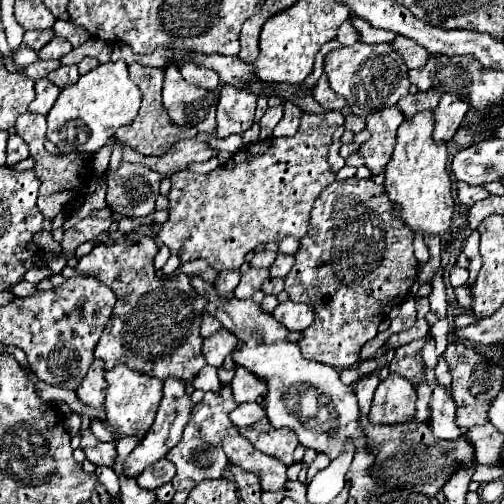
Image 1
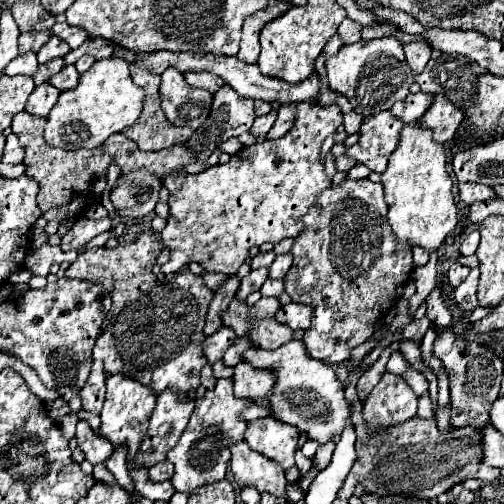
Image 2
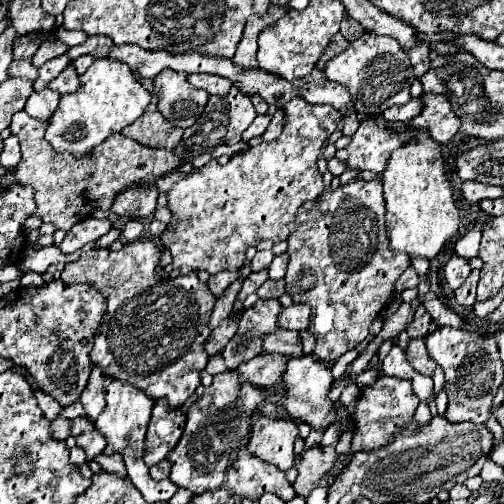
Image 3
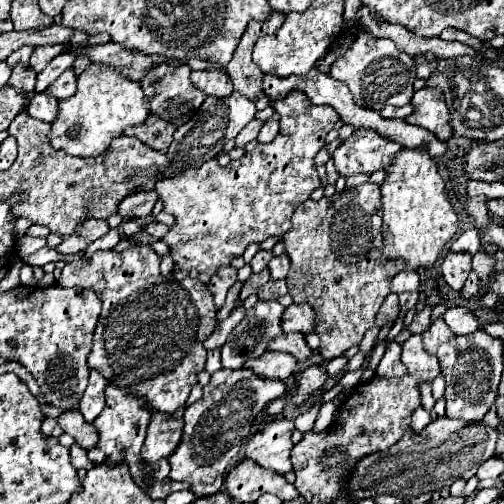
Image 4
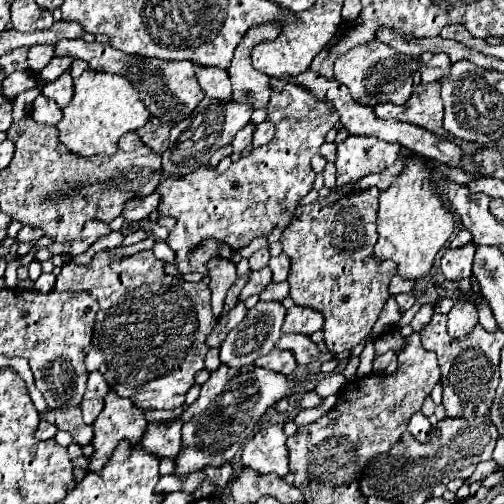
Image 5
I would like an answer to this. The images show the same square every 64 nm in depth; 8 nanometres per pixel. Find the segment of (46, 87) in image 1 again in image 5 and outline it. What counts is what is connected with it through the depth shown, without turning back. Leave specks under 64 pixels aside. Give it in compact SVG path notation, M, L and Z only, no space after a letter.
M38 96L34 100L30 114L38 124L48 124L48 126L56 126L62 118L62 110L56 106L54 100L48 100L46 96Z

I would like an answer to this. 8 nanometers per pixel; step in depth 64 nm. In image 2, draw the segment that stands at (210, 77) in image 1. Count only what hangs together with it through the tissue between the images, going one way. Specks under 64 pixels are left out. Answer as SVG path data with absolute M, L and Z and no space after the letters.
M188 72L188 74L184 74L184 78L192 88L204 88L212 94L224 86L224 80L220 80L218 76L210 74L210 72Z

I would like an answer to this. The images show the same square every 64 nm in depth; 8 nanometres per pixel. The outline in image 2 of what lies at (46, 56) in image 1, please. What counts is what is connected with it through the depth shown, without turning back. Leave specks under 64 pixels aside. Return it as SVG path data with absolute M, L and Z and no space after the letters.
M50 36L50 40L36 54L38 56L38 64L44 64L44 62L54 60L58 56L66 56L68 52L70 52L70 46L64 40L60 40L58 36Z

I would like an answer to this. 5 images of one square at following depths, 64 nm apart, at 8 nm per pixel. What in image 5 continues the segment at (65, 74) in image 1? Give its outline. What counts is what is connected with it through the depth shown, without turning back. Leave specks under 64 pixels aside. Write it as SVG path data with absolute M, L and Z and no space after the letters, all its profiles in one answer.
M66 70L60 78L56 78L54 82L48 82L48 84L44 86L42 94L44 94L46 98L52 98L52 100L54 100L60 108L64 108L64 106L70 102L72 94L74 94L74 88L72 88L72 76L70 76L70 72Z

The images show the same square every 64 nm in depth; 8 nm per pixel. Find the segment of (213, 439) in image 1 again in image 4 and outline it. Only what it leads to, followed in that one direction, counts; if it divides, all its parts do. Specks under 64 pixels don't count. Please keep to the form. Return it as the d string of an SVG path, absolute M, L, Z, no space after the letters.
M240 368L240 370L218 370L212 374L210 382L204 386L204 394L198 402L186 406L184 410L184 432L182 432L182 442L176 448L176 452L168 458L172 472L170 478L172 480L184 480L190 484L190 490L202 498L202 496L212 496L216 494L222 484L224 484L224 472L230 466L230 462L238 456L238 452L242 452L244 444L252 438L250 430L254 426L254 420L258 418L258 414L276 398L284 396L286 392L286 384L284 380L264 380L262 376L256 376L252 370L248 368Z

